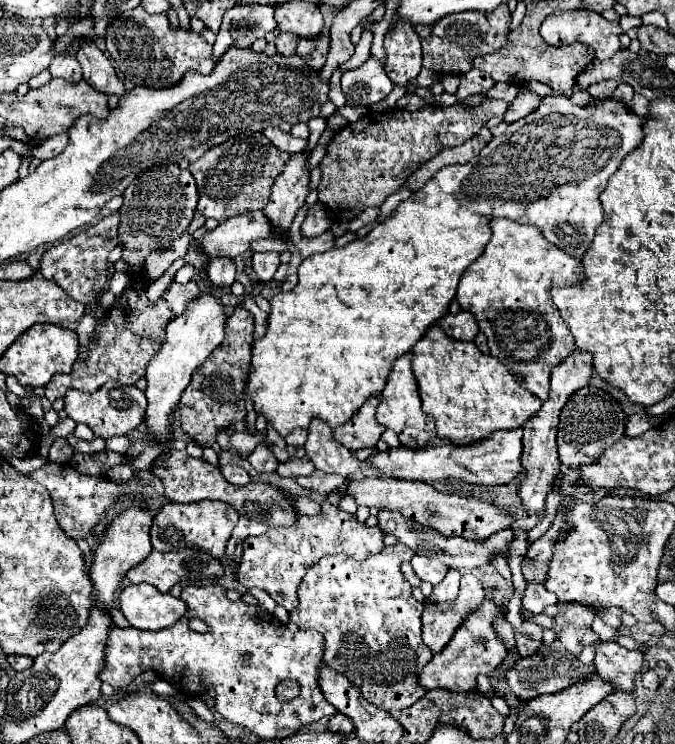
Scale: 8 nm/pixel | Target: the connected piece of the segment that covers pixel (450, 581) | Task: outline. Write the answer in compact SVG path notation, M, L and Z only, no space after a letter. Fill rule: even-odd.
M449 569L448 571L444 582L434 586L432 598L428 598L428 602L452 602L452 600L456 600L459 594L461 575L457 570Z

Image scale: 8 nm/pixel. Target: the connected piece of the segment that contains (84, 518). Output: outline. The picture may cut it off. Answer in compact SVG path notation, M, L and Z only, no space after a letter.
M54 462L44 464L40 470L32 472L30 478L46 486L50 498L54 500L54 512L60 528L64 528L66 534L74 540L88 538L92 534L94 524L104 516L106 508L116 502L116 496L124 488L114 480L106 480L102 476L84 476L68 464L54 464Z

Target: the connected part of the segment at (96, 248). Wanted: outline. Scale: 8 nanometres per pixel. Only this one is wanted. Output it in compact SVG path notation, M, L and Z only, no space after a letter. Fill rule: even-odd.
M114 212L108 218L100 220L96 226L82 228L76 234L64 238L58 246L54 246L42 254L38 272L46 280L58 284L76 302L96 308L102 300L102 294L108 290L108 280L110 280L108 256L118 244L118 222L120 222L120 214Z

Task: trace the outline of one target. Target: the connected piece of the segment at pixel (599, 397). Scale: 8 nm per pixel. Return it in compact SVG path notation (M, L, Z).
M586 386L580 392L574 392L560 414L560 424L558 424L560 462L568 468L594 464L604 454L606 448L610 448L616 440L624 436L624 422L626 414L622 412L620 404L604 390L598 390L596 386Z

